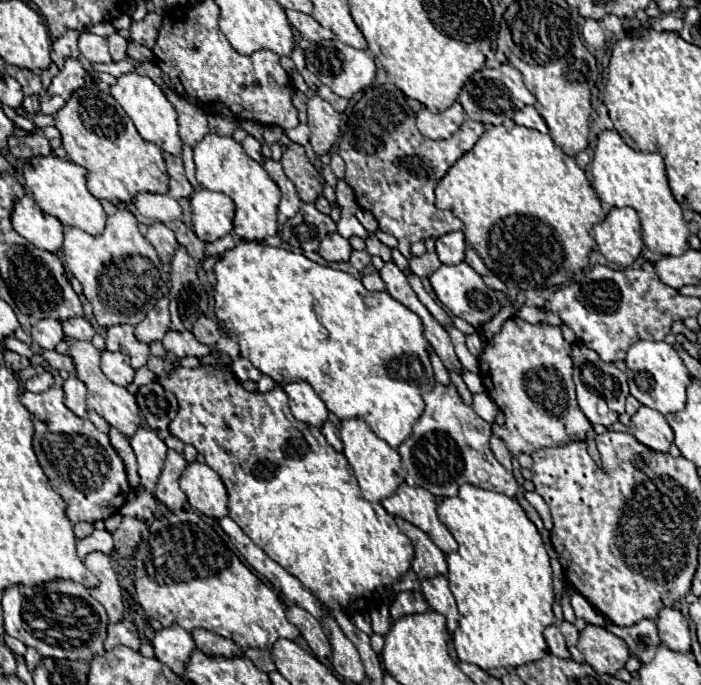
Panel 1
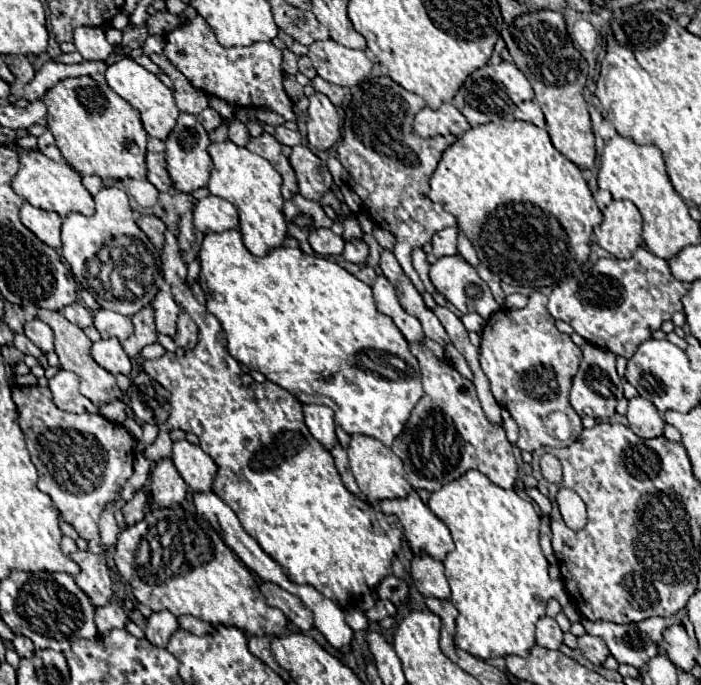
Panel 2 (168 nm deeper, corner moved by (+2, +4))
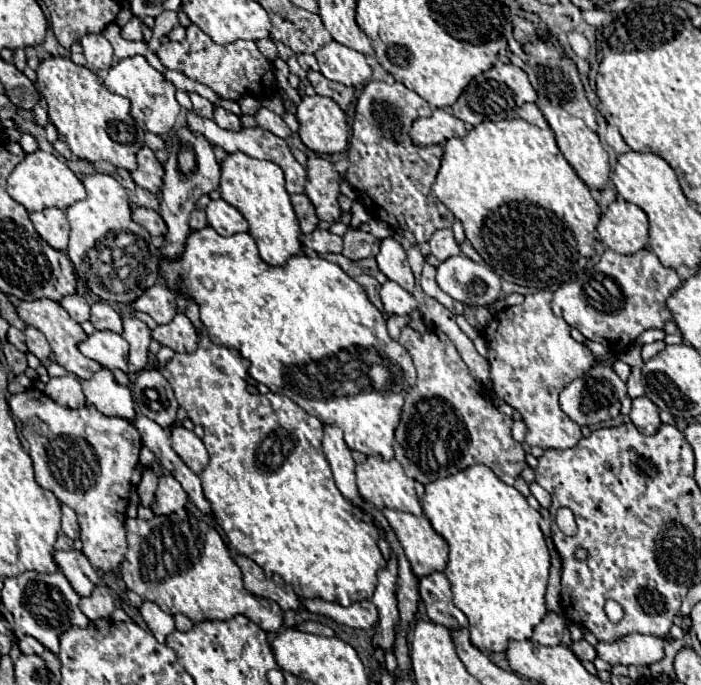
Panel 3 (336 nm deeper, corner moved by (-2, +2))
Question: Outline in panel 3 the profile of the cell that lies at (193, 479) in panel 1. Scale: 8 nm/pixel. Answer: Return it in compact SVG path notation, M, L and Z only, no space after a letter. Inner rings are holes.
M184 427L172 429L172 449L194 473L202 473L202 469L206 469L210 461L204 443L192 431Z

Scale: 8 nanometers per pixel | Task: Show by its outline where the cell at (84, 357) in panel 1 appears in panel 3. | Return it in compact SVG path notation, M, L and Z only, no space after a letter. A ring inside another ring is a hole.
M40 299L40 301L20 301L18 305L18 315L26 321L26 325L32 325L36 329L40 329L50 347L52 347L52 353L54 353L54 359L58 365L62 365L66 371L74 373L78 379L86 379L86 377L92 377L94 373L98 373L98 369L102 369L100 363L84 357L78 349L78 345L88 337L84 333L84 329L60 307L60 303L56 301L50 301L50 299Z

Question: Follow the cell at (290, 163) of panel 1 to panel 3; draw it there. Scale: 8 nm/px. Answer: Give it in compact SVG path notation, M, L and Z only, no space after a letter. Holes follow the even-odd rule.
M318 155L308 157L308 183L306 183L306 195L316 207L316 213L322 221L338 221L340 219L340 207L338 207L338 171L334 165Z

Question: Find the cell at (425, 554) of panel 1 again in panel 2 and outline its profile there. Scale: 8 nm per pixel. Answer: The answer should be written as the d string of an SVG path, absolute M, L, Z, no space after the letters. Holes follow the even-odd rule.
M414 557L412 579L422 597L450 599L450 587L444 577L444 565L432 557Z

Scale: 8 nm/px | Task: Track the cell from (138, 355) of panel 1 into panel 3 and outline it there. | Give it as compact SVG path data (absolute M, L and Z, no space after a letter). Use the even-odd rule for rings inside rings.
M98 301L92 305L92 317L90 323L98 329L98 331L114 331L114 333L122 333L122 317L104 301Z

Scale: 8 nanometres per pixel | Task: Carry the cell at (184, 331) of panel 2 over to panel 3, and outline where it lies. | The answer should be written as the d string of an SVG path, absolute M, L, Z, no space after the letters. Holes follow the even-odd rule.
M176 313L176 317L170 323L158 325L152 331L152 339L156 339L160 345L174 349L176 353L192 353L198 343L196 329L186 317L186 313Z

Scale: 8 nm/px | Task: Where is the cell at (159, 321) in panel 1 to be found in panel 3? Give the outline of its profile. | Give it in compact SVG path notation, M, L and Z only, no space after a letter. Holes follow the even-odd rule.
M124 317L124 333L122 337L130 343L130 355L128 355L128 367L130 373L142 371L148 363L148 345L152 341L152 333L146 327L146 323L132 319L132 317Z

